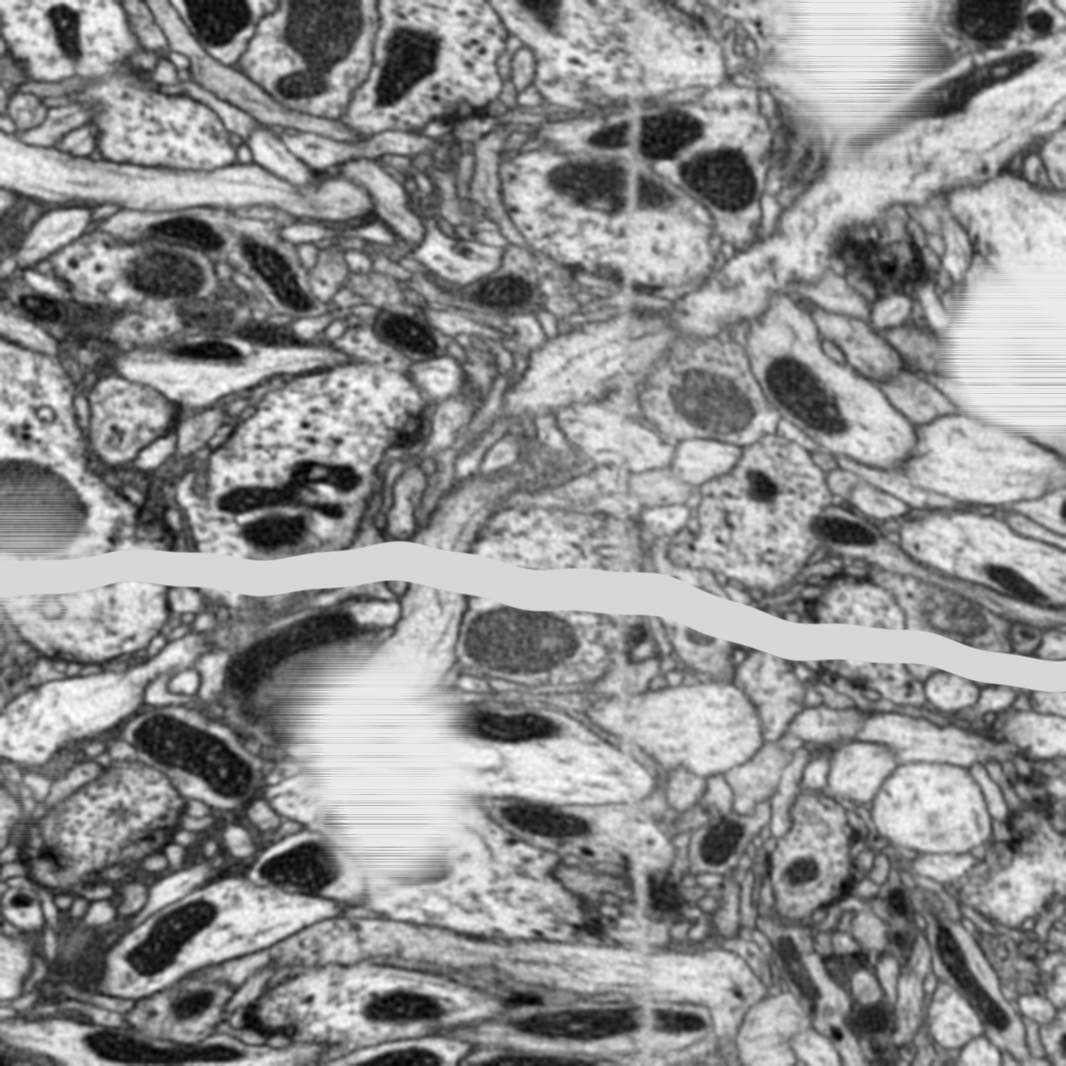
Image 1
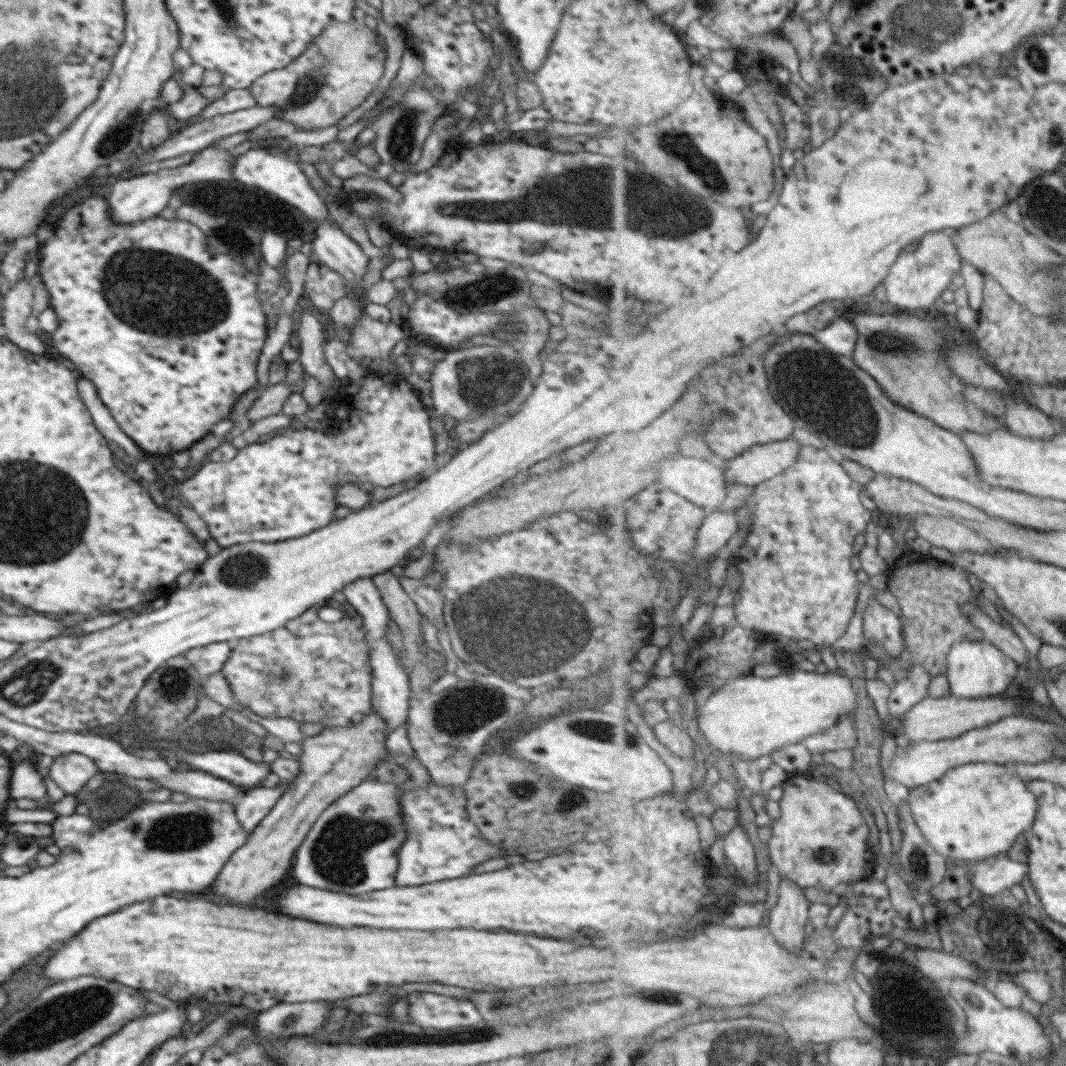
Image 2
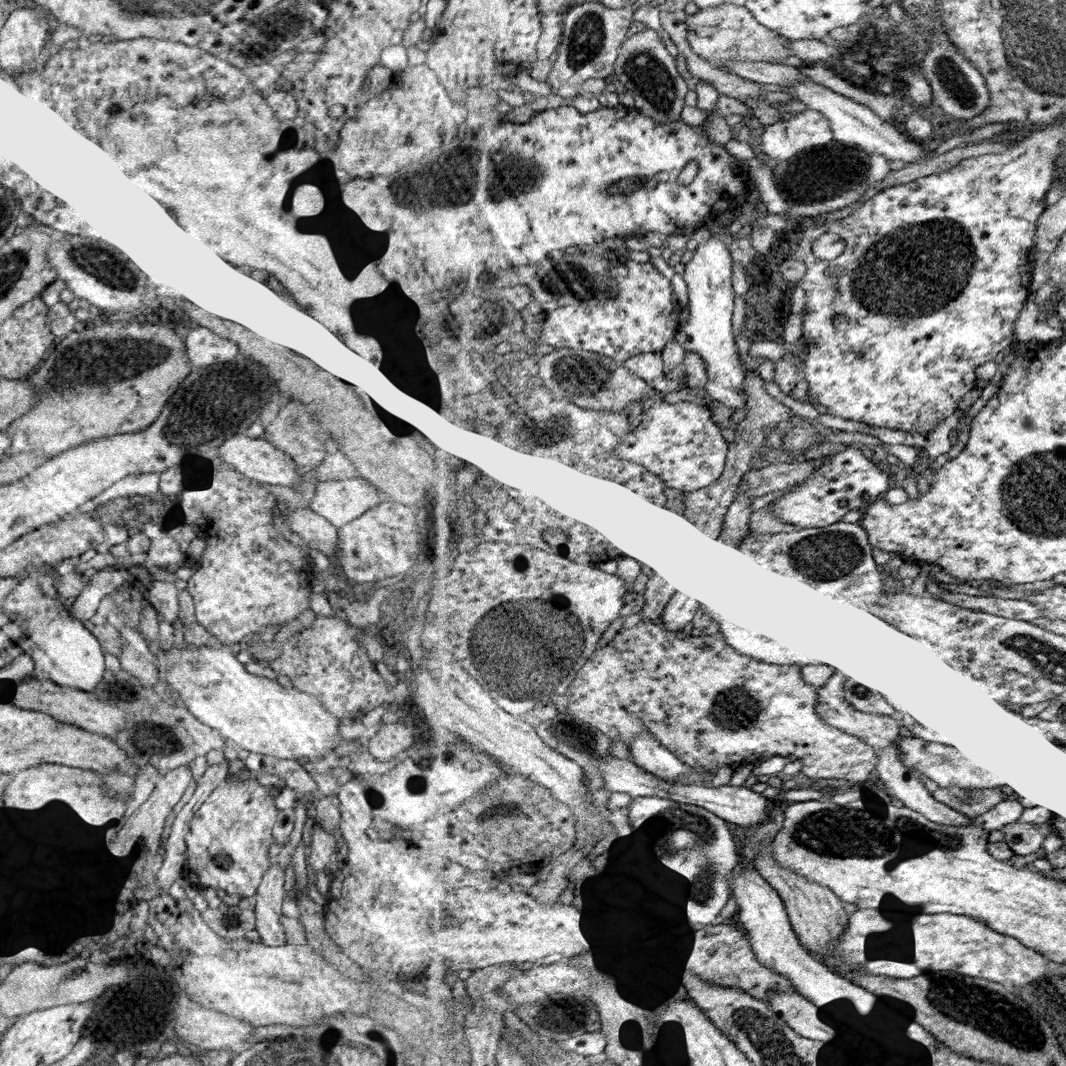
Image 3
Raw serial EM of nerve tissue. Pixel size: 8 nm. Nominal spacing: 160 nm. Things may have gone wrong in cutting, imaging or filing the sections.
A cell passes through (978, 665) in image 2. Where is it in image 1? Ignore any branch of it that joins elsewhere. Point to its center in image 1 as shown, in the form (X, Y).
(950, 692)

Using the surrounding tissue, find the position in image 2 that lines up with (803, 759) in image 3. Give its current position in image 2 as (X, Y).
(232, 735)

